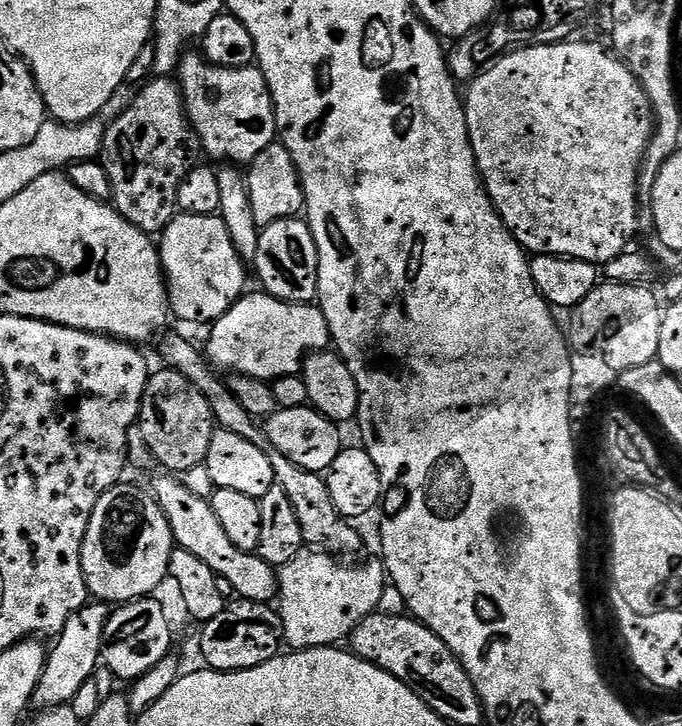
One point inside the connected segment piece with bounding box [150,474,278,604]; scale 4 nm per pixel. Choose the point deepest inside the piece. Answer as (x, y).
(194, 527)

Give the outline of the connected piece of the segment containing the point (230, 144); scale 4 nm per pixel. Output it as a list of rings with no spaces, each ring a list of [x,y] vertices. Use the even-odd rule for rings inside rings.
[[[188,50],[180,59],[178,67],[178,91],[182,97],[184,114],[192,126],[195,139],[212,160],[224,160],[220,162],[227,162],[232,166],[247,166],[254,158],[258,158],[258,154],[262,154],[262,150],[266,150],[266,146],[270,146],[277,139],[272,95],[259,67],[219,68],[209,64],[199,51]]]

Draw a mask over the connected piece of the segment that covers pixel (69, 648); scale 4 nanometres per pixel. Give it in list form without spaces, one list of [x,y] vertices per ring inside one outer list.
[[[89,602],[66,618],[60,635],[55,637],[53,648],[47,649],[48,661],[44,664],[42,678],[32,695],[31,707],[36,710],[61,708],[71,705],[74,694],[91,680],[97,668],[101,667],[100,651],[104,645],[104,631],[110,615],[110,608],[104,602]]]

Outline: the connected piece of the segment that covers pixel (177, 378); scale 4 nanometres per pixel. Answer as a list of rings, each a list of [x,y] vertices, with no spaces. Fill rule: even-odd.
[[[153,371],[149,375],[140,407],[138,426],[142,430],[142,438],[146,438],[146,446],[152,451],[153,461],[157,465],[160,463],[164,467],[161,469],[167,470],[169,473],[183,474],[190,471],[191,468],[201,467],[205,458],[208,457],[210,438],[214,431],[214,417],[210,402],[206,402],[203,394],[181,372],[163,371]]]

